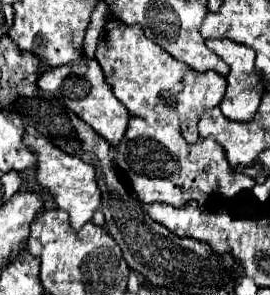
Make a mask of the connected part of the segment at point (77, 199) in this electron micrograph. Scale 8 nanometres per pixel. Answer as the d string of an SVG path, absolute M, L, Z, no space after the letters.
M25 135L25 145L31 147L39 159L39 169L37 169L37 181L43 189L49 191L49 195L55 199L55 203L59 205L59 209L69 213L69 221L71 227L75 231L79 231L87 221L91 221L93 213L99 209L101 205L101 191L97 185L97 175L95 175L95 167L61 151L59 147L55 147L53 143L49 143L49 139L45 137L33 137L33 135Z

